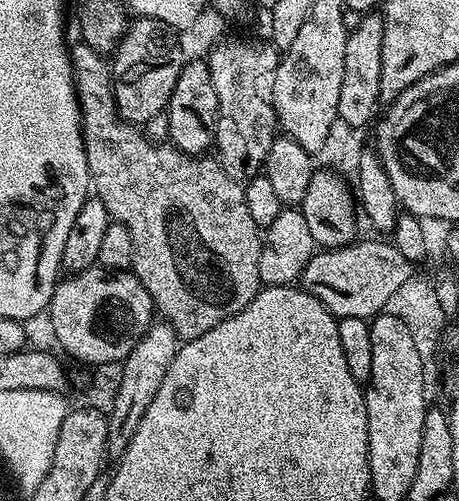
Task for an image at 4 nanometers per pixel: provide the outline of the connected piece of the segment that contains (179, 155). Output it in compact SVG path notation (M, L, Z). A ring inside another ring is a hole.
M83 41L77 42L71 48L72 56L72 76L76 82L76 100L80 102L80 132L84 135L84 152L86 153L86 165L90 176L90 187L94 192L95 198L106 205L109 216L115 222L126 225L130 231L130 241L133 245L134 257L132 258L131 270L136 276L136 280L144 286L146 293L150 293L152 306L158 312L159 318L171 327L177 340L187 341L202 337L214 325L226 321L234 313L246 309L250 301L262 290L262 284L259 277L259 257L260 246L262 242L261 228L256 226L254 217L250 217L250 209L246 209L246 197L244 196L244 183L239 179L232 179L227 175L217 163L215 158L201 157L198 155L187 155L185 151L180 151L177 147L164 143L151 143L143 135L139 126L128 123L120 118L116 111L116 102L114 101L114 91L112 89L112 69L109 60L98 54L94 49L90 49Z

